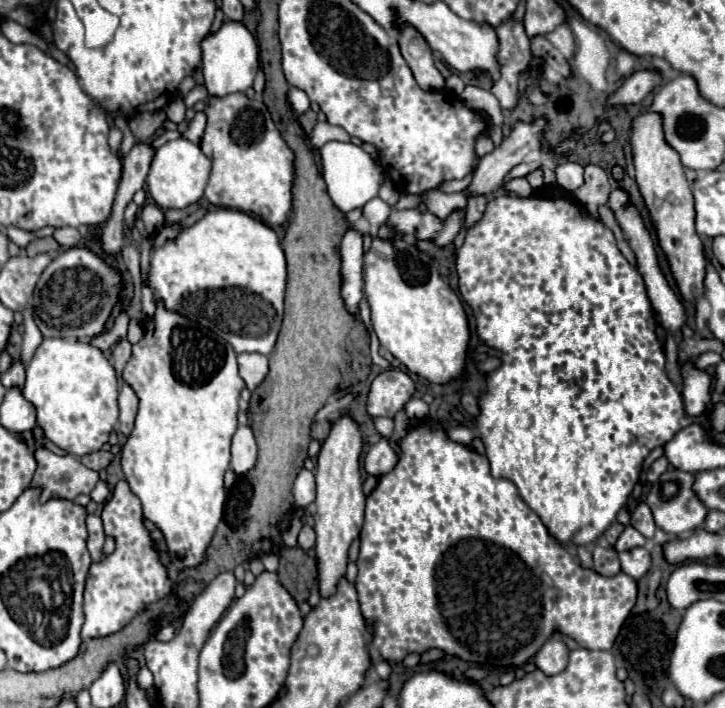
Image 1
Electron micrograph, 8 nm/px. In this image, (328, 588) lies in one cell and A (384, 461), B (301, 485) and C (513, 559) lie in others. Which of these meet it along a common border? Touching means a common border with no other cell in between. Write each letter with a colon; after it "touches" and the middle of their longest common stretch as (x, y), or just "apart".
A: touches (360, 463)
B: touches (315, 490)
C: touches (363, 518)

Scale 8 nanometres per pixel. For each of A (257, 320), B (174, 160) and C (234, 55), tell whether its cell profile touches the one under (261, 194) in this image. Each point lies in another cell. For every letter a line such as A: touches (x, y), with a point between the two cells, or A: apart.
A: touches (245, 212)
B: touches (211, 167)
C: touches (226, 94)

